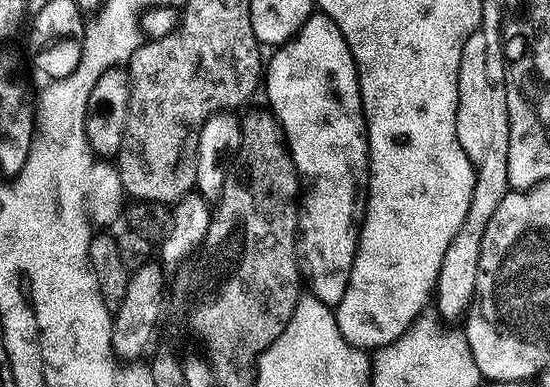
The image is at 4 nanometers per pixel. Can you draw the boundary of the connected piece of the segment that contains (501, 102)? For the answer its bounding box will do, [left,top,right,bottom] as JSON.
[456,28,508,176]

